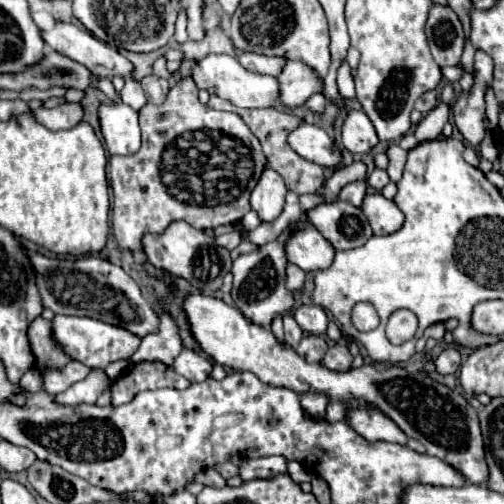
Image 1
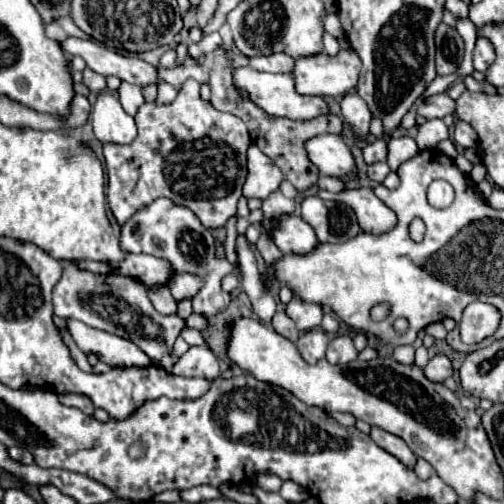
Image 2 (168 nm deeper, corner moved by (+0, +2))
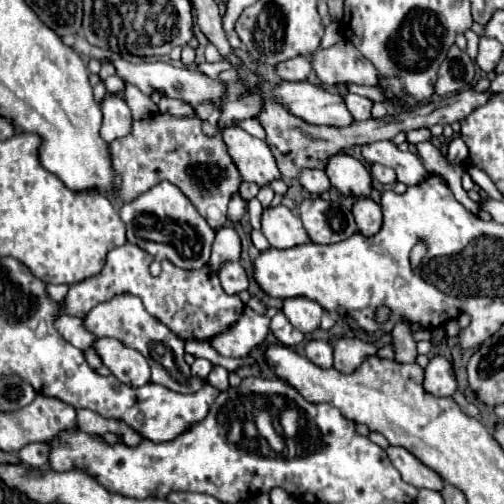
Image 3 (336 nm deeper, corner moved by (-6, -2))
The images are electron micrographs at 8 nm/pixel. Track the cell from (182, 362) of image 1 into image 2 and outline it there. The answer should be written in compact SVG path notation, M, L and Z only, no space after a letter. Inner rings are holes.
M205 345L189 347L187 353L181 355L177 359L177 363L171 367L171 373L183 375L183 377L203 377L203 379L209 379L209 381L213 381L221 375L217 357Z

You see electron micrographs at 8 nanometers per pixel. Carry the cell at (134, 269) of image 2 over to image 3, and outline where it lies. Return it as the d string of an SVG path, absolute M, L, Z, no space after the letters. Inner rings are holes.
M125 243L121 247L115 247L107 255L107 263L103 271L91 279L85 279L77 285L71 285L65 303L63 303L63 313L81 317L91 311L97 303L103 303L115 295L129 293L135 295L143 301L147 307L149 315L159 319L159 323L167 325L175 335L179 335L183 341L195 339L195 341L211 341L219 333L225 333L229 327L233 327L245 305L237 295L227 295L219 283L217 273L209 269L209 265L203 265L199 271L191 269L181 269L175 267L171 261L161 261L161 275L151 277L149 265L153 261L153 255L147 255L147 251L135 247L133 243Z

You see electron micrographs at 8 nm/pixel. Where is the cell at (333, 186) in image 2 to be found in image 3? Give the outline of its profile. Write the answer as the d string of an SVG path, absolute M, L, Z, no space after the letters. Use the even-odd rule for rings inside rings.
M303 169L303 171L299 171L297 181L311 195L319 195L319 193L323 193L323 191L327 191L331 187L325 171L319 171L319 169Z

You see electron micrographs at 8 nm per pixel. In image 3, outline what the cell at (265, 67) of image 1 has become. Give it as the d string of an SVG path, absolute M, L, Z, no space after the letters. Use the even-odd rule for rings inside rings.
M299 55L299 57L279 63L275 69L277 69L277 75L285 81L305 81L307 75L311 73L311 61L309 57Z

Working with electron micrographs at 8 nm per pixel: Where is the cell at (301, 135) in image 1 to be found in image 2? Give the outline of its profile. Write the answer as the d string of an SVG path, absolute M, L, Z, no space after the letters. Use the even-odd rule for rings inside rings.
M315 135L305 141L305 151L321 175L345 177L355 171L355 159L339 135Z

